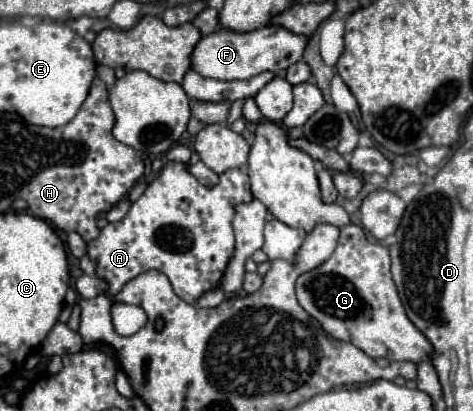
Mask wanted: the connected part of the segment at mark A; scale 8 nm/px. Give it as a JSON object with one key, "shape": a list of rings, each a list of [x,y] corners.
{"shape":[[[167,161],[159,173],[159,177],[147,185],[145,193],[131,205],[127,215],[117,223],[107,223],[99,237],[87,243],[87,255],[97,261],[95,275],[109,283],[107,295],[117,295],[125,283],[135,279],[139,273],[157,269],[169,277],[173,291],[185,301],[195,303],[199,295],[209,289],[219,287],[219,281],[225,273],[225,267],[235,251],[235,237],[233,237],[233,205],[237,201],[251,201],[253,195],[249,191],[249,177],[241,169],[225,171],[219,177],[215,187],[201,185],[189,171],[185,163]]]}

